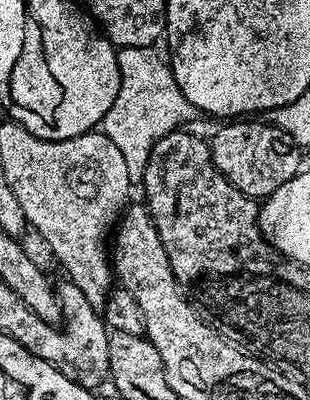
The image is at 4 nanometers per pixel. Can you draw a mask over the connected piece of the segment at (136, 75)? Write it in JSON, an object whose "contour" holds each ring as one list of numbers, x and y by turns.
{"contour":[[124,48,117,52,119,63,119,92,116,93,116,99,112,101,111,108,108,109,106,116,103,117,100,124,100,130,106,135,116,149,120,149,125,163,128,165,128,177,131,184,141,184,142,174,146,172,148,157,157,143,163,142,181,123,190,123,194,118,200,115,198,107,184,97,180,85,176,85,176,77,173,70,165,58,162,59,155,52,155,48]]}

